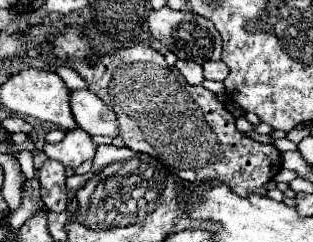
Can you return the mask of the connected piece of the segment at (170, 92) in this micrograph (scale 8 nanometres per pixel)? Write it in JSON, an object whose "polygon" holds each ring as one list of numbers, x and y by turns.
{"polygon":[[67,26,63,32,57,34,55,52,59,58,69,58,73,70,89,82,89,90,95,92,109,108,113,108,119,118,119,136,125,140,125,146,157,158,177,178,185,182,221,180,231,186,239,196,249,196,249,192,265,194,265,184,273,180,273,176,281,170,281,152,273,144,257,144,255,140,241,134,235,128,235,116,225,110,225,106,215,98,215,94,211,94,203,86,187,84,187,80,179,76,179,70,169,66,165,58,147,44,135,44,125,50,117,50,115,54,101,58,95,66,87,66,85,58,91,54,89,40,83,38,77,28]]}

